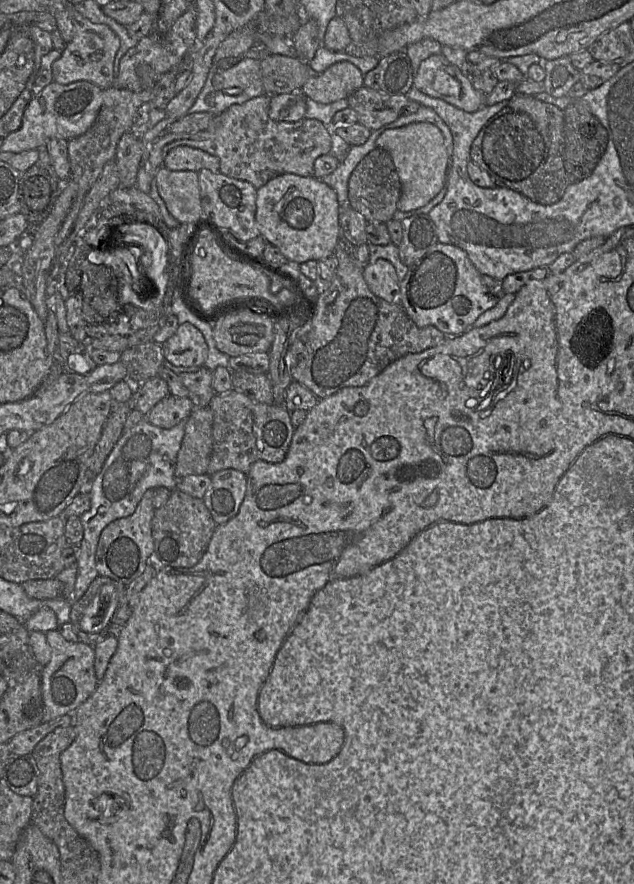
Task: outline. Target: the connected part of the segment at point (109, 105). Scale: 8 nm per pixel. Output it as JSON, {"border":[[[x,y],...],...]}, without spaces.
{"border":[[[156,84],[133,92],[111,86],[102,92],[102,105],[92,126],[82,135],[68,140],[70,178],[77,184],[78,192],[89,191],[100,176],[105,164],[115,159],[116,147],[121,136],[134,131],[134,116],[137,109],[156,97]]]}

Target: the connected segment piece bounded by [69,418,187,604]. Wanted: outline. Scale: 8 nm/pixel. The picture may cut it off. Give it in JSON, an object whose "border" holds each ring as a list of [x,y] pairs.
{"border":[[[144,418],[129,431],[123,430],[122,435],[107,456],[101,471],[97,474],[89,487],[90,509],[79,516],[83,528],[83,538],[77,555],[78,571],[74,589],[69,600],[71,604],[77,602],[84,595],[90,583],[99,576],[95,567],[95,553],[103,529],[115,520],[132,515],[147,490],[156,489],[158,487],[164,487],[170,491],[176,489],[179,480],[174,476],[174,470],[177,454],[184,436],[186,421],[187,419],[182,419],[172,428],[165,429],[150,424]]]}

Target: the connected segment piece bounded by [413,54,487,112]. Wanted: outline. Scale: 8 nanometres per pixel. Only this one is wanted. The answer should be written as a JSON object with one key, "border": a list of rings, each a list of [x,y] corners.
{"border":[[[442,54],[423,60],[414,74],[413,86],[465,111],[475,112],[485,105],[486,96],[474,88],[471,77],[451,64]]]}

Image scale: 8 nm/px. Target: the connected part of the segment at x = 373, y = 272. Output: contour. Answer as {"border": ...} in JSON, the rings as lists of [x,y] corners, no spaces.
{"border":[[[379,259],[363,268],[369,289],[388,303],[401,304],[400,279],[391,262]]]}

